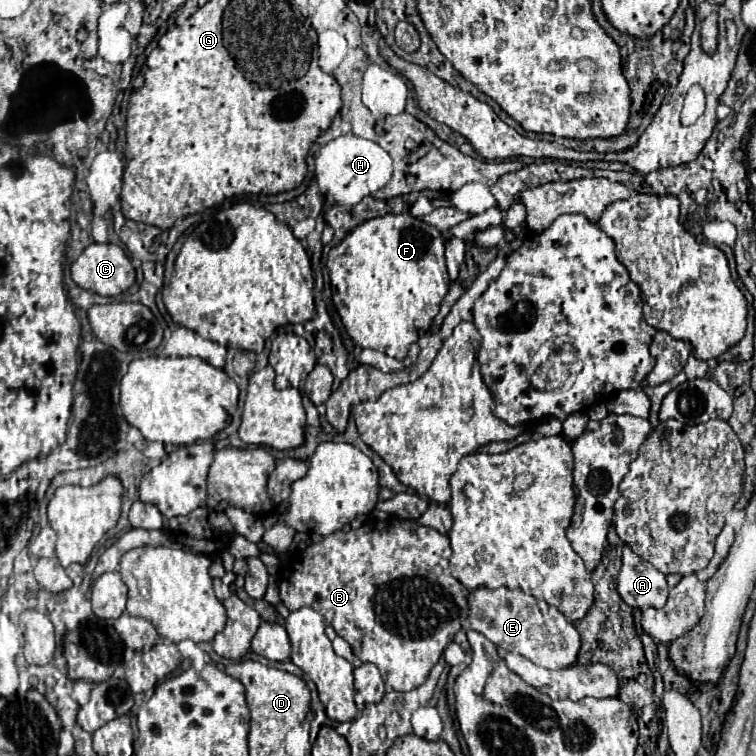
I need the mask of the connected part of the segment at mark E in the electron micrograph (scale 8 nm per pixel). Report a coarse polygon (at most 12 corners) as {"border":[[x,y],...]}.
{"border":[[478,587],[470,627],[546,669],[582,637],[522,589]]}

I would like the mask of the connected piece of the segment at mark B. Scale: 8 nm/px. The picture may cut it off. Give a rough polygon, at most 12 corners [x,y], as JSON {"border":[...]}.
{"border":[[390,515],[282,577],[380,669],[428,679],[468,617],[446,535]]}

